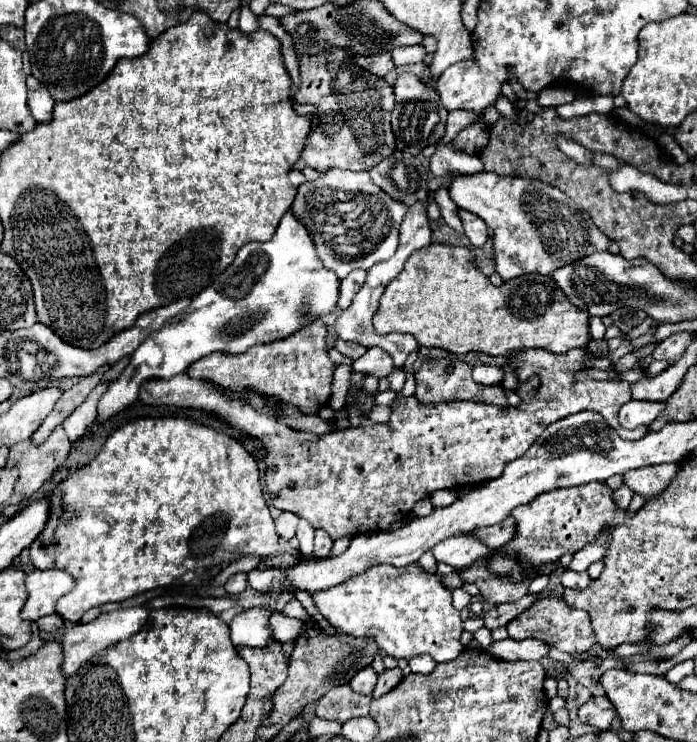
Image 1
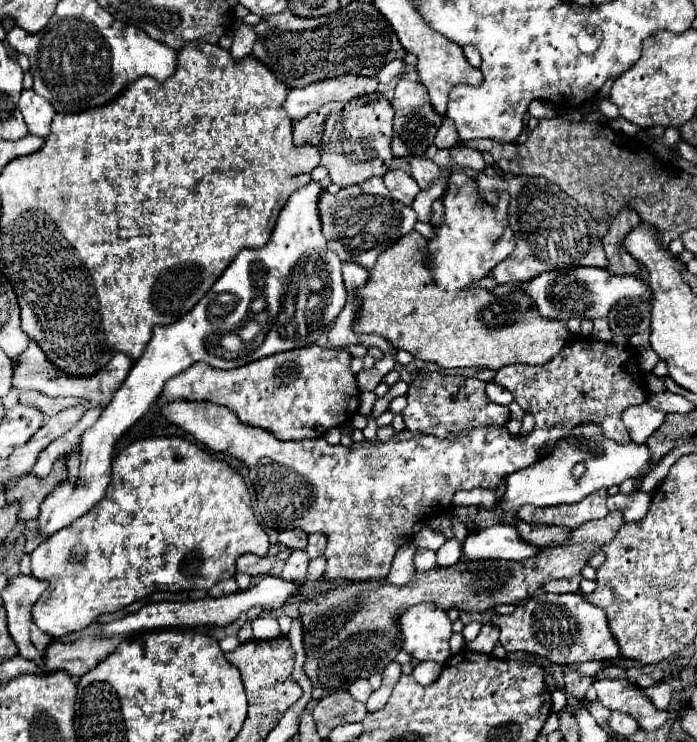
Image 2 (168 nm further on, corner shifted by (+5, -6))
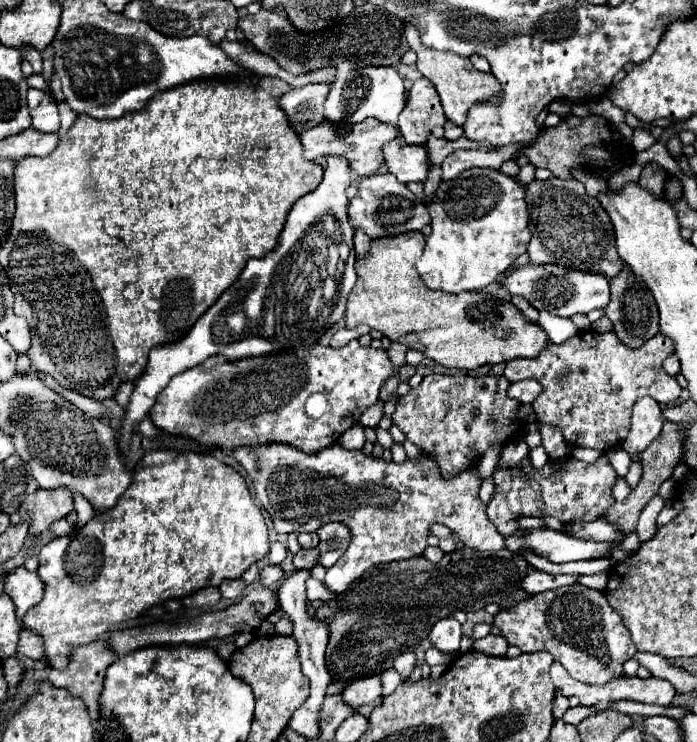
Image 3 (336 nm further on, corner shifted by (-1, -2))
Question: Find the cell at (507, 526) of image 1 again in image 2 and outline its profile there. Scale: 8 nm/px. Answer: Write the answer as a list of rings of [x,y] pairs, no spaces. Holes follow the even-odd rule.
[[[519,520],[515,524],[517,534],[523,542],[533,546],[553,546],[561,544],[569,538],[569,528],[553,528],[553,526],[541,526],[541,524],[527,524]]]

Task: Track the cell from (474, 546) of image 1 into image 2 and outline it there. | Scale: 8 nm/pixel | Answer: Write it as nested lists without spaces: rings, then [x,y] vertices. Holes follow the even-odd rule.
[[[497,524],[497,528],[485,528],[485,532],[471,532],[461,546],[459,560],[525,560],[539,550],[541,548],[533,548],[531,544],[521,544],[513,526]]]

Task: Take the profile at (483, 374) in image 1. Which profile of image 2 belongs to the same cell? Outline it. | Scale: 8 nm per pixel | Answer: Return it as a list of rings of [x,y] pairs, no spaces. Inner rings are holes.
[[[493,380],[485,384],[485,392],[487,392],[489,400],[491,400],[491,402],[495,402],[495,404],[507,406],[509,402],[513,402],[511,392],[509,392],[509,390],[505,390],[503,386],[499,386],[499,384],[497,384],[497,382],[493,382]]]

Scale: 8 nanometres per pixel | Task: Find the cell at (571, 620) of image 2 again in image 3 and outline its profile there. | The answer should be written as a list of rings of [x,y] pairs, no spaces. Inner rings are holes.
[[[581,584],[541,592],[507,612],[497,614],[493,624],[511,646],[517,646],[525,654],[545,650],[555,662],[565,666],[575,680],[591,686],[603,686],[621,678],[623,664],[637,652],[621,616],[611,608],[605,594],[583,588]]]

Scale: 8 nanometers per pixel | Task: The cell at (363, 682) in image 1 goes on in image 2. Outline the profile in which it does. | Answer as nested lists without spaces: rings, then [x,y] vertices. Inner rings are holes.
[[[355,680],[351,686],[349,686],[349,694],[359,700],[359,702],[367,702],[367,698],[371,696],[371,686],[367,680]]]

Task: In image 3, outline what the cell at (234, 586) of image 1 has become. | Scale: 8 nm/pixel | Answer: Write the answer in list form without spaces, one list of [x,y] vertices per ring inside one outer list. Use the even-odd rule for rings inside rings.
[[[225,580],[221,586],[221,596],[223,598],[239,598],[245,590],[245,582],[243,580]]]

